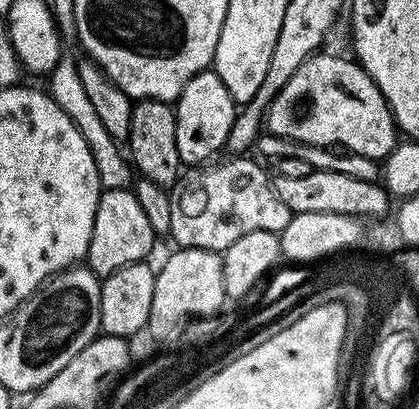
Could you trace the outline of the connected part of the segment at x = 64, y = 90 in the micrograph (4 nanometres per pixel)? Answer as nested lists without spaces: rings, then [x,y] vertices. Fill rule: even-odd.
[[[63,43],[60,47],[60,57],[57,60],[55,68],[49,74],[47,81],[47,91],[49,95],[55,99],[59,107],[66,111],[68,117],[75,123],[78,131],[87,140],[88,147],[91,148],[92,158],[96,161],[96,169],[99,171],[100,183],[104,190],[106,189],[124,189],[130,183],[132,168],[128,160],[121,155],[118,142],[113,139],[99,116],[93,108],[84,88],[79,79],[77,63],[79,60],[78,52],[69,46],[69,43]]]

